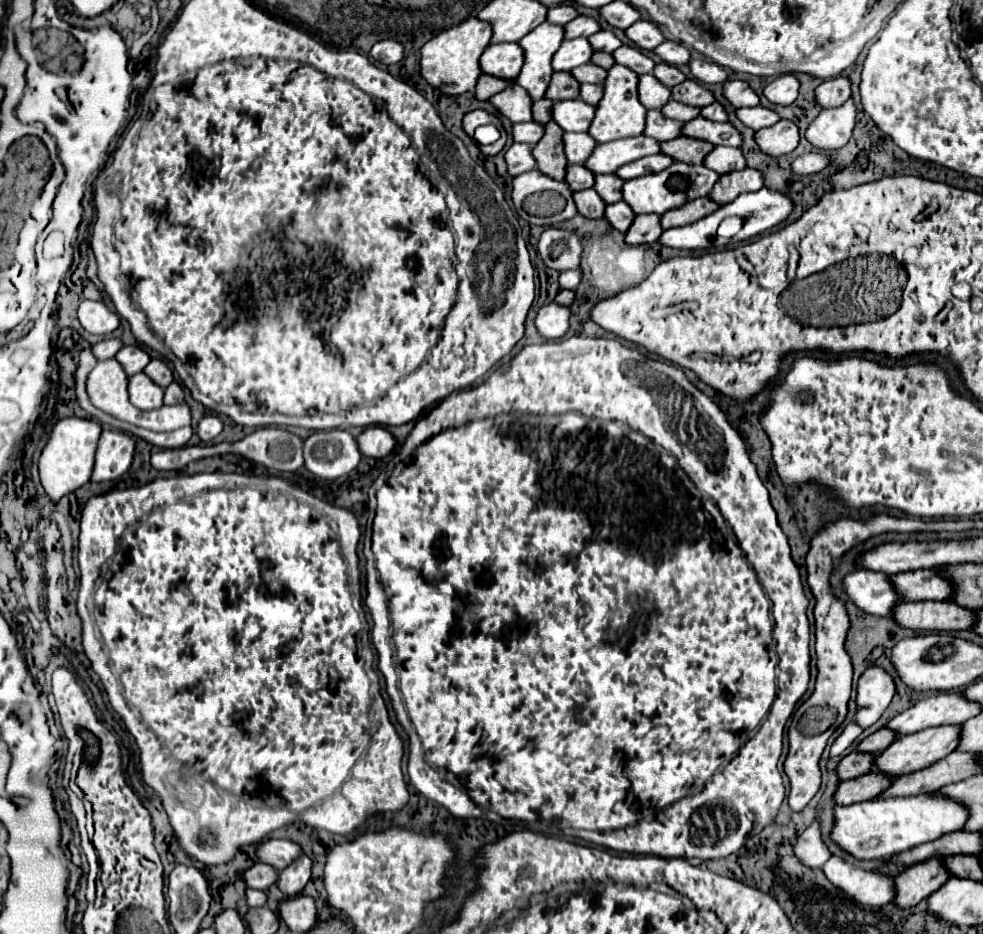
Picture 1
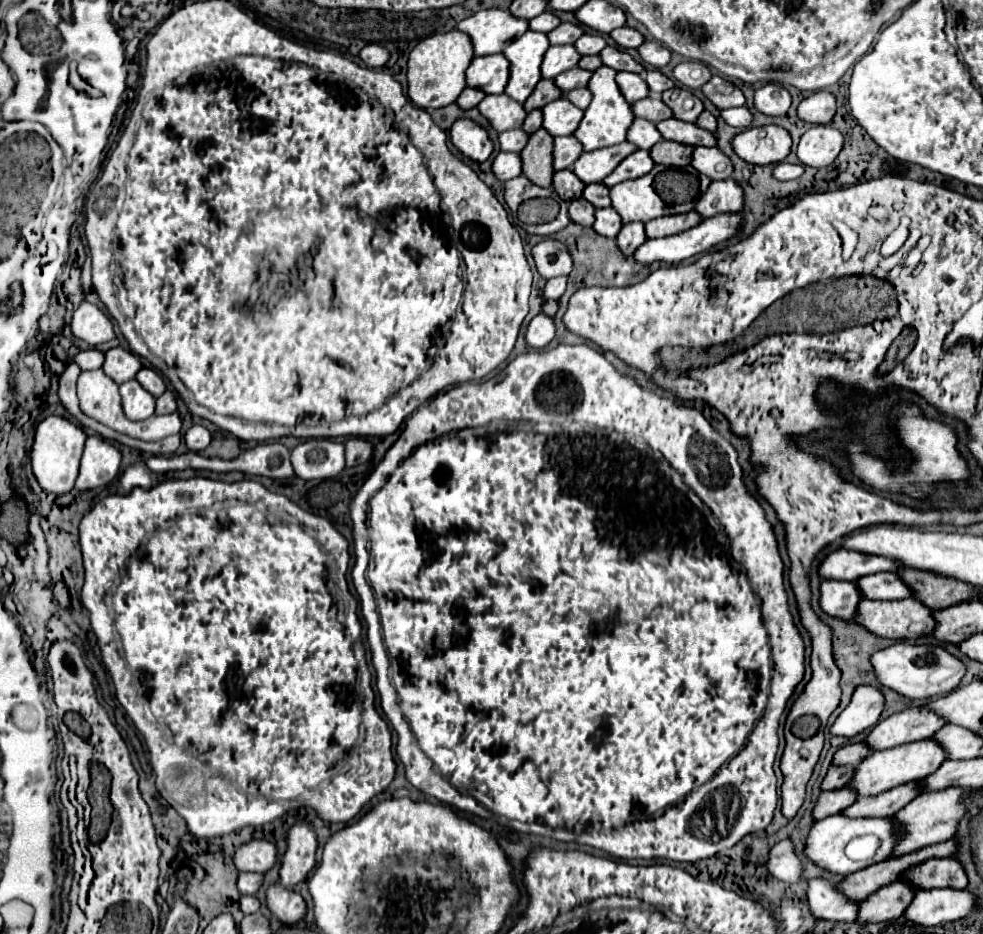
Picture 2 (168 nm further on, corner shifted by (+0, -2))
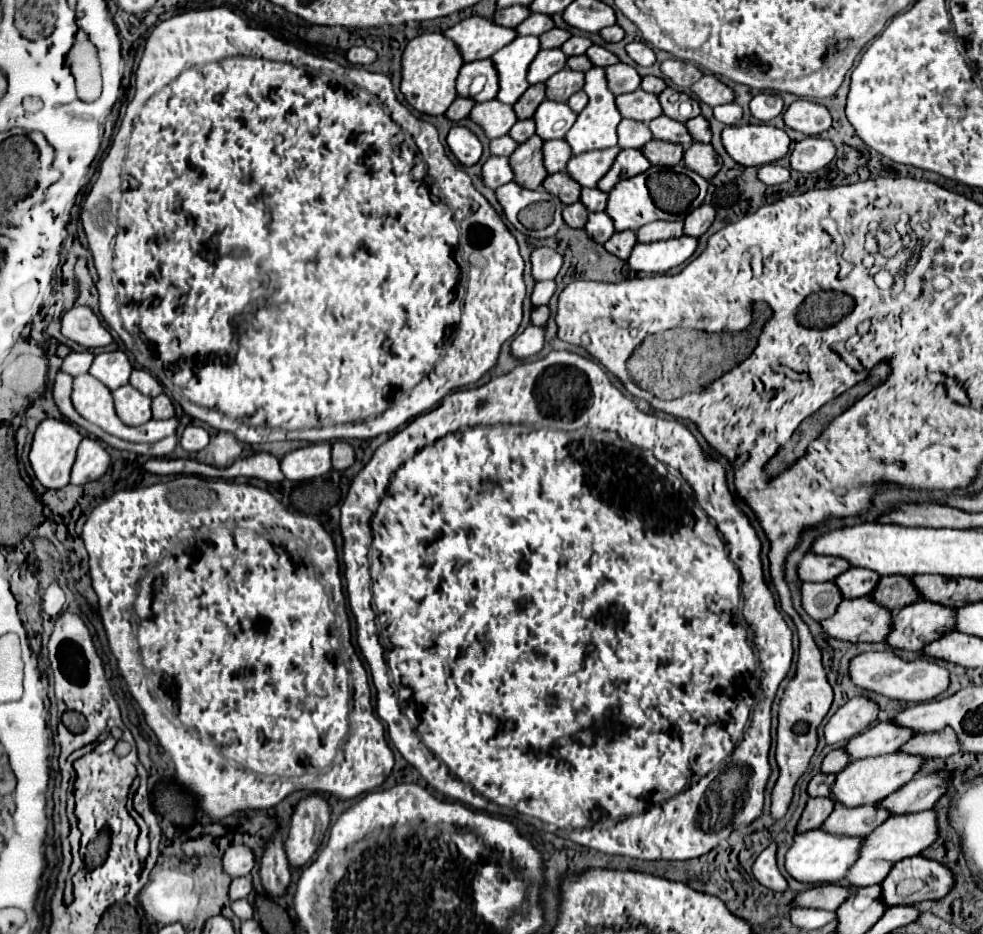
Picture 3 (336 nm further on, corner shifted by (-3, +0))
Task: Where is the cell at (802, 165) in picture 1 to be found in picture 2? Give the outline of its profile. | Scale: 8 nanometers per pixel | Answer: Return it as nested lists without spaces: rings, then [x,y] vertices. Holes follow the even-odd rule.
[[[781,162],[781,164],[775,166],[773,174],[775,174],[777,180],[795,180],[795,178],[799,178],[799,176],[803,174],[803,170],[805,170],[805,168],[803,168],[801,164],[787,164],[787,162]]]

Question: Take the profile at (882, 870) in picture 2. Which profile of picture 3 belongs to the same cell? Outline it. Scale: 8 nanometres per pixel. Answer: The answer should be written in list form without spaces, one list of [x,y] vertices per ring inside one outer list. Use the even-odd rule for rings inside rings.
[[[824,884],[824,886],[812,886],[804,892],[798,892],[798,896],[792,900],[792,908],[818,908],[818,910],[836,910],[842,900],[846,900],[846,894],[850,894],[846,888]]]

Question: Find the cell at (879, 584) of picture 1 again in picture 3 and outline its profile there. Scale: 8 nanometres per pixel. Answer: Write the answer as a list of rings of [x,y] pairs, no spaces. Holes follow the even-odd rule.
[[[834,582],[802,584],[802,608],[814,620],[826,620],[826,616],[834,614],[840,600],[842,596]]]

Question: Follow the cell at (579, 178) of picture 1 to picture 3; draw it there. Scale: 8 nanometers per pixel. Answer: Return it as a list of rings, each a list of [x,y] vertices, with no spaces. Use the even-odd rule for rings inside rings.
[[[552,174],[542,182],[542,186],[546,188],[546,192],[560,198],[560,202],[566,206],[580,200],[580,184],[574,182],[568,174]]]

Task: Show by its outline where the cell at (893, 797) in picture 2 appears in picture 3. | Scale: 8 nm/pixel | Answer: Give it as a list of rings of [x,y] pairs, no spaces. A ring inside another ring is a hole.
[[[836,806],[834,812],[826,818],[826,822],[820,826],[820,830],[836,836],[864,838],[886,818],[888,818],[888,812],[876,806],[870,806],[870,808],[838,808]]]

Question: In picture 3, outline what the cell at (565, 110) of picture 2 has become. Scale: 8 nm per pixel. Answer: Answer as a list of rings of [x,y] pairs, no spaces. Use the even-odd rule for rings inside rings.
[[[544,100],[534,114],[534,122],[536,134],[542,136],[542,140],[556,140],[552,136],[564,138],[572,128],[572,124],[576,122],[576,112],[572,112],[568,104]]]

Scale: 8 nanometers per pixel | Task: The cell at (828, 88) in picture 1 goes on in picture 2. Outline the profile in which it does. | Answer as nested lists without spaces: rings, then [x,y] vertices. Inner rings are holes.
[[[827,90],[813,92],[797,108],[799,116],[811,124],[829,124],[831,118],[835,116],[835,110],[837,110],[835,96]]]

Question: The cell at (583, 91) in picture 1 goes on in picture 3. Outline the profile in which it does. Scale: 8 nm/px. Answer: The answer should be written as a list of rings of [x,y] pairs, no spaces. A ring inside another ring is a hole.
[[[580,90],[580,92],[576,92],[574,96],[570,96],[570,100],[568,100],[568,106],[578,114],[578,112],[582,112],[584,110],[584,106],[588,104],[588,96]]]

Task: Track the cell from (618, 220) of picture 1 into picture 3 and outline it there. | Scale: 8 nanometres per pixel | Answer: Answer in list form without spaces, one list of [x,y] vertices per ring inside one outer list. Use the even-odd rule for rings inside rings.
[[[606,212],[588,214],[588,224],[584,226],[584,230],[586,230],[588,238],[598,242],[598,244],[604,244],[614,234],[612,220],[610,220],[610,216]]]

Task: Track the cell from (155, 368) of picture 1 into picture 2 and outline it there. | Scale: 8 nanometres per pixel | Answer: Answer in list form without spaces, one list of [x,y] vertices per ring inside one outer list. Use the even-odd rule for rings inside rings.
[[[141,368],[135,378],[137,378],[139,384],[141,384],[145,390],[149,390],[153,396],[161,396],[161,394],[167,390],[165,380],[163,380],[161,374],[159,374],[157,370],[153,370],[153,368]]]

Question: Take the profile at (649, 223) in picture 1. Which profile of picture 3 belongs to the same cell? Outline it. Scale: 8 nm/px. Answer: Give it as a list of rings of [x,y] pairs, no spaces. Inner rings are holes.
[[[624,230],[624,232],[612,234],[612,238],[610,238],[608,242],[604,242],[604,248],[606,248],[610,254],[618,256],[620,260],[628,260],[634,244],[636,244],[636,234],[630,232],[630,230]]]

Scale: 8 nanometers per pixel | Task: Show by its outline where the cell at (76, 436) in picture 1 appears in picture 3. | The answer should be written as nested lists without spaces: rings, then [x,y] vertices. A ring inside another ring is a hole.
[[[48,418],[44,422],[40,422],[40,426],[34,432],[34,440],[30,446],[30,466],[34,470],[36,480],[48,488],[48,490],[60,490],[68,484],[70,480],[70,468],[74,464],[74,456],[78,450],[78,444],[82,440],[82,434],[68,422],[64,420],[56,420],[56,418]]]

